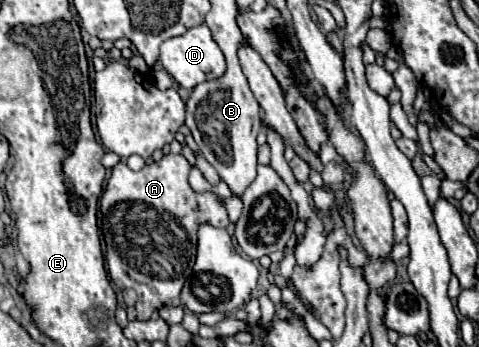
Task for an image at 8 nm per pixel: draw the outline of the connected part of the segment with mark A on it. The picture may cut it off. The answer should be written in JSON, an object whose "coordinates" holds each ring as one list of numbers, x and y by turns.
{"coordinates":[[168,154,160,162,152,162,138,172,130,170,126,164,120,162,112,168,110,180,100,198,108,274,114,286,136,290,138,320,150,320,152,312,162,306,180,306,180,290,186,278,192,274,194,266,198,226,200,224,212,224,218,228,228,226,228,216,222,204,218,204,218,194,214,192,196,194,188,184,188,174,190,174,190,164,180,154]]}

